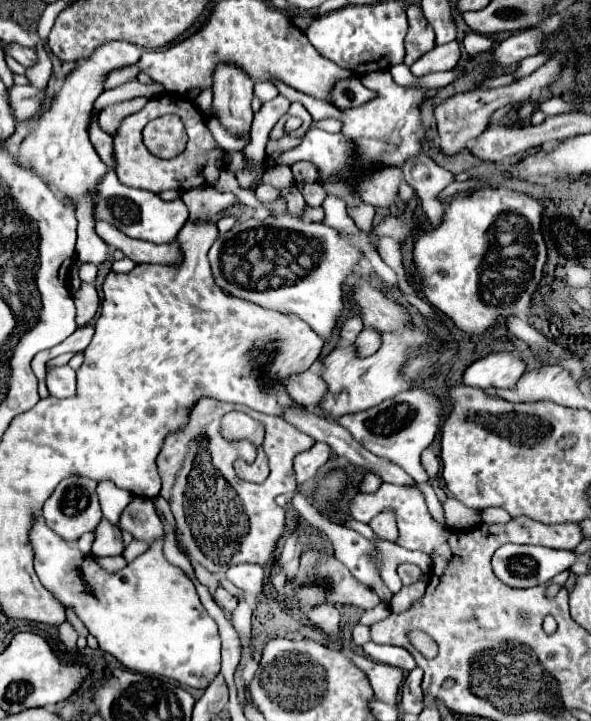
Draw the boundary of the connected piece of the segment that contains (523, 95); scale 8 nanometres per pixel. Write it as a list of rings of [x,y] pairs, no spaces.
[[[555,55],[551,61],[547,61],[543,67],[539,67],[535,73],[507,85],[507,87],[499,87],[499,89],[489,89],[489,91],[461,91],[451,95],[449,99],[445,99],[441,105],[435,107],[435,119],[437,119],[437,131],[439,131],[439,151],[443,155],[457,155],[459,151],[463,151],[467,147],[469,141],[473,141],[479,133],[483,133],[487,129],[487,121],[489,117],[499,109],[505,107],[509,103],[521,103],[525,99],[529,99],[533,89],[543,89],[549,87],[557,75],[561,73],[561,59],[563,55]]]

